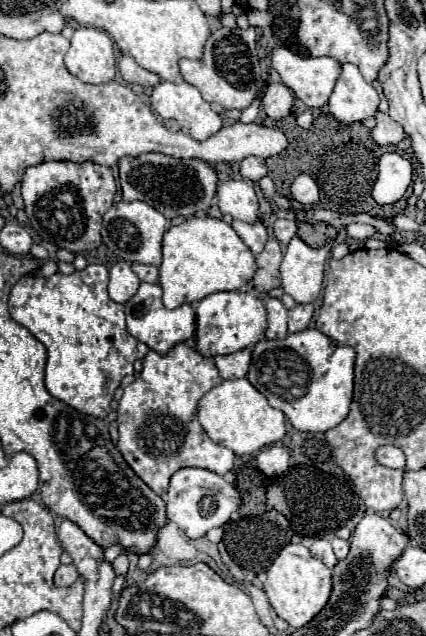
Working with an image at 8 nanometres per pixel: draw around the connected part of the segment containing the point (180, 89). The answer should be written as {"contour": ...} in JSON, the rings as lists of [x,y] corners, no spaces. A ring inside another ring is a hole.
{"contour":[[[162,81],[160,85],[152,89],[150,103],[162,115],[162,119],[176,119],[182,125],[182,131],[188,133],[196,141],[204,141],[222,129],[222,117],[212,109],[208,101],[202,99],[200,91],[186,81],[178,81],[178,83]]]}

